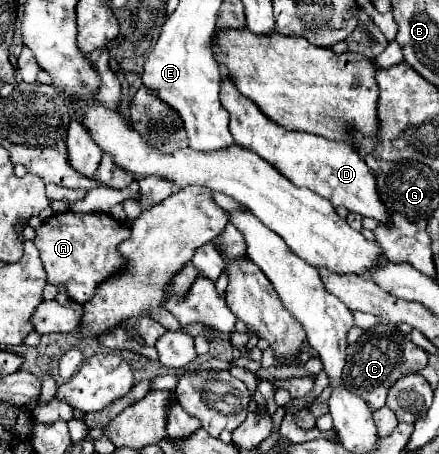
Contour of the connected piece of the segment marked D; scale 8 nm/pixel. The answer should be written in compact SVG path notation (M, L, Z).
M231 79L221 81L221 103L231 115L229 129L235 137L235 143L255 151L259 157L269 161L281 175L285 175L293 185L307 187L313 193L331 201L333 207L345 207L363 217L371 217L381 225L389 225L389 211L377 195L377 181L367 163L357 155L349 143L331 141L319 135L309 135L305 131L289 131L271 119L267 119L259 107L243 97Z

